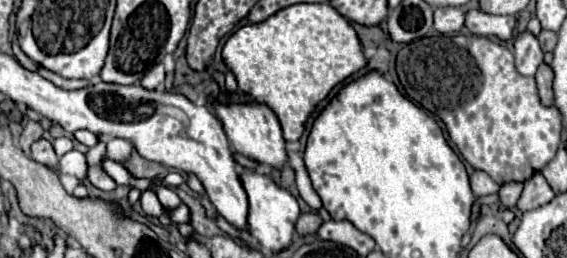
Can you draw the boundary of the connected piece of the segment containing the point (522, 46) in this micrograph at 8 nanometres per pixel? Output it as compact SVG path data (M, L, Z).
M524 30L514 38L514 58L516 58L516 68L524 76L534 76L536 68L542 64L542 48L538 44L538 38Z

